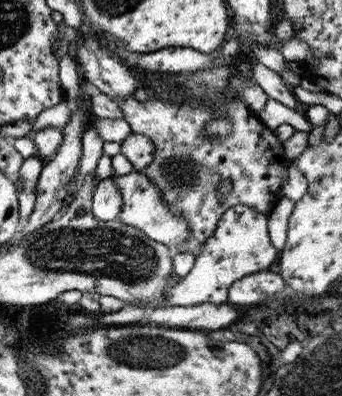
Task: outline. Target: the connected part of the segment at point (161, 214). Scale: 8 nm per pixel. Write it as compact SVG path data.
M135 170L127 175L112 177L112 180L121 192L121 211L116 219L119 223L143 232L150 240L162 243L167 248L182 245L184 241L189 240L189 227L187 227L188 223L185 223L185 218L170 210L157 186L154 186L145 174Z

